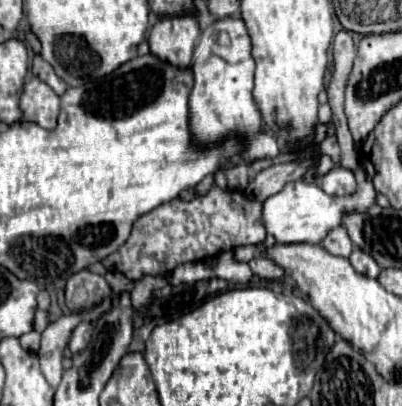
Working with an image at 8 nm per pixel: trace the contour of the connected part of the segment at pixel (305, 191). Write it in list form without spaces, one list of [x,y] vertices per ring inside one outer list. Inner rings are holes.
[[[364,170],[356,172],[356,182],[358,182],[358,192],[354,196],[344,196],[344,198],[336,198],[336,196],[326,196],[326,192],[322,192],[322,188],[308,184],[306,180],[296,180],[290,182],[282,188],[282,192],[270,196],[264,204],[262,204],[262,226],[266,228],[266,232],[270,236],[276,238],[278,244],[300,244],[300,242],[308,242],[308,244],[318,244],[326,238],[326,234],[342,224],[342,214],[348,210],[366,210],[368,206],[372,206],[376,202],[376,190],[372,186],[372,180],[366,176]]]

